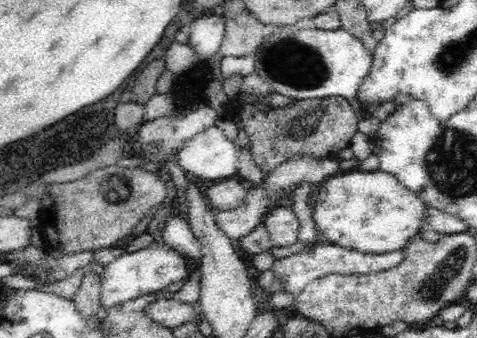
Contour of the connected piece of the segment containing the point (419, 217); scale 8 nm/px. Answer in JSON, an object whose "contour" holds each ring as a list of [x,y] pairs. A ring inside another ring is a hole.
{"contour":[[[354,169],[340,177],[326,179],[318,193],[312,219],[320,241],[360,253],[384,255],[402,251],[426,227],[428,207],[430,205],[416,197],[416,193],[400,185],[396,175],[382,169],[374,173]]]}

